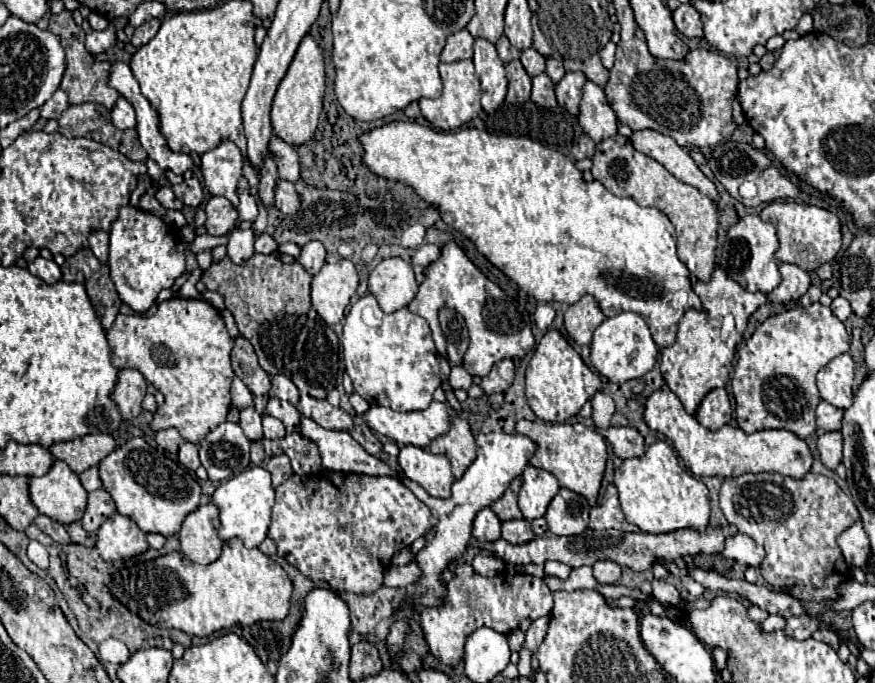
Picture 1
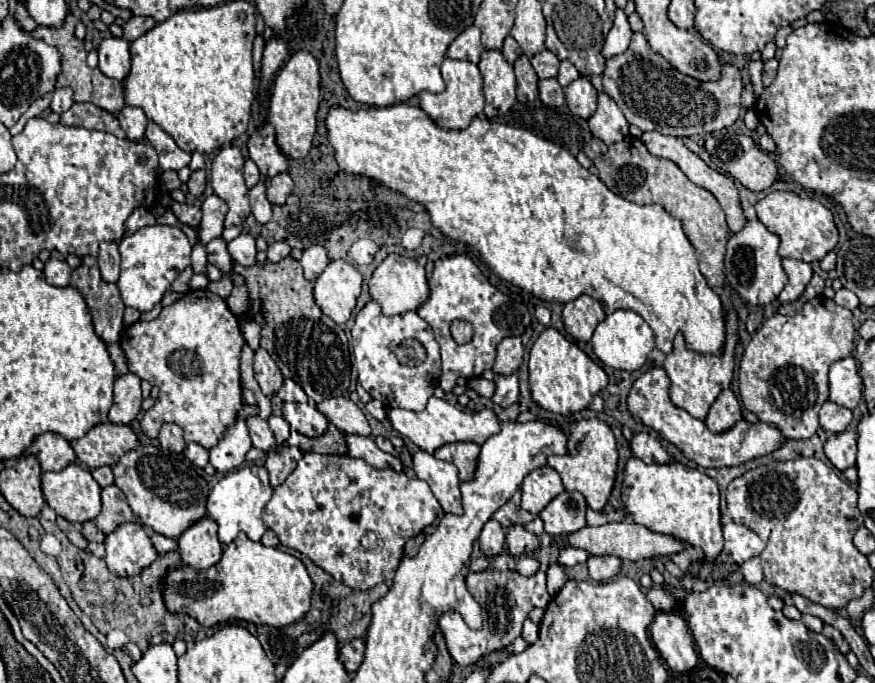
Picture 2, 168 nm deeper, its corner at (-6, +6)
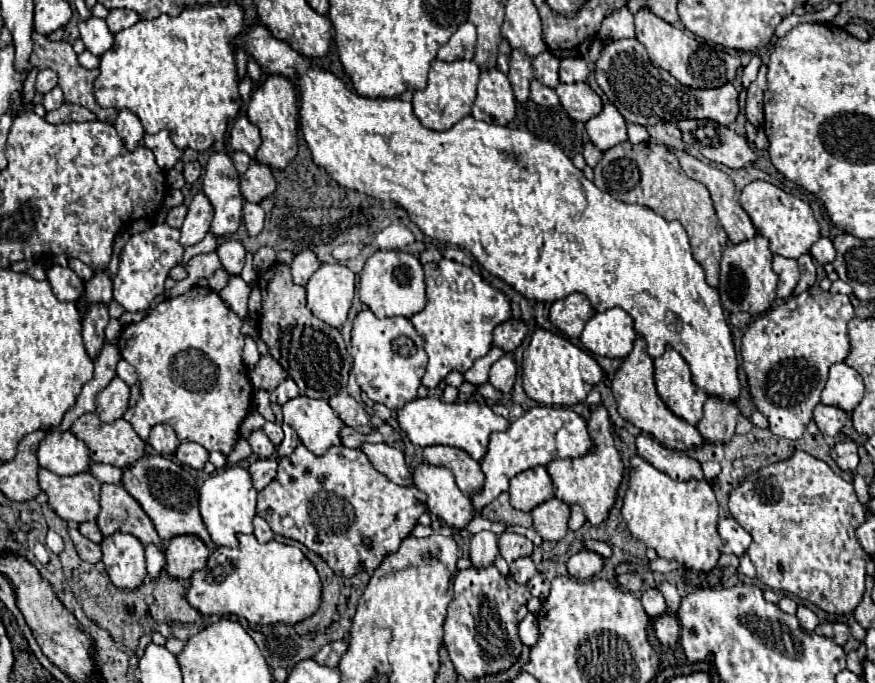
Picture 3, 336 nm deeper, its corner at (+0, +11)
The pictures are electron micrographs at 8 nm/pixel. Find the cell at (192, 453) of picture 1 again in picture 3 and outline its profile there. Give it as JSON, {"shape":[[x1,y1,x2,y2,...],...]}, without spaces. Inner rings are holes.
{"shape":[[182,442,176,450,176,458,196,470,202,470,204,464,208,462,208,450,196,442]]}

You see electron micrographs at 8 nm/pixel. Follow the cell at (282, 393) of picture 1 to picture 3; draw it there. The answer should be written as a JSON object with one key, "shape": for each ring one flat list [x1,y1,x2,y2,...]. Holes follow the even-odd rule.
{"shape":[[287,377,273,392,277,396,278,403,285,403,299,395,299,388,292,378]]}

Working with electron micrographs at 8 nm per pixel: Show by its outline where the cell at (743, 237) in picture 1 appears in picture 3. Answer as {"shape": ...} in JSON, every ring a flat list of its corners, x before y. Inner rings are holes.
{"shape":[[756,234,754,238,740,244,728,244,722,254,720,270,718,292,722,306,728,312,750,312,752,316,758,316,772,306,776,298,778,276,772,270,772,252,768,250,768,240,764,236]]}

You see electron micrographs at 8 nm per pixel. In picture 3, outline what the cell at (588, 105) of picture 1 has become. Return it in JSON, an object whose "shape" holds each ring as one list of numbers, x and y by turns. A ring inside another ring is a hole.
{"shape":[[604,102,602,112,586,122,586,130,588,130,588,136,594,142,594,146,600,148,602,152,628,140,626,122,612,102]]}

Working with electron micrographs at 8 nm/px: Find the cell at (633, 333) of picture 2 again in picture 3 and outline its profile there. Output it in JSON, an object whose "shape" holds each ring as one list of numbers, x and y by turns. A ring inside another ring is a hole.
{"shape":[[610,308,592,316,580,336,582,344,596,356,624,360,636,342,632,316,622,308]]}

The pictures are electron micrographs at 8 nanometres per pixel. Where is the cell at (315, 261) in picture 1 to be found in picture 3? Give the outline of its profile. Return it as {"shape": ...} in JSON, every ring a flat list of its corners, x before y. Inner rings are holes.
{"shape":[[302,250,300,254,294,256,294,262,292,262,294,282,304,286,318,268,320,268,320,260,316,258,316,254,312,250]]}

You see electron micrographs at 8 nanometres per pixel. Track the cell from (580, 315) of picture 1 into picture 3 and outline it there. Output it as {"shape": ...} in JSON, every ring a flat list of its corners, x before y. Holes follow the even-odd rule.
{"shape":[[570,294,550,308,550,322,562,330,568,338,578,338,586,326,586,322,594,316,594,308,590,306,588,298,584,294]]}

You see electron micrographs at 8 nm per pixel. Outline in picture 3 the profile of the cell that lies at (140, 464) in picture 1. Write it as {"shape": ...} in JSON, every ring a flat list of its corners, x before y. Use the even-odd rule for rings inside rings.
{"shape":[[162,454,154,456,142,456,134,464,126,466,122,472,122,486,126,492,142,506,142,510,148,514,152,524,156,526,158,536,168,542,174,536,180,534,196,534,202,538,210,550,216,548,216,544,210,540,210,534,206,532,206,526,198,512,198,486,194,476,188,468,172,462,170,458]]}

